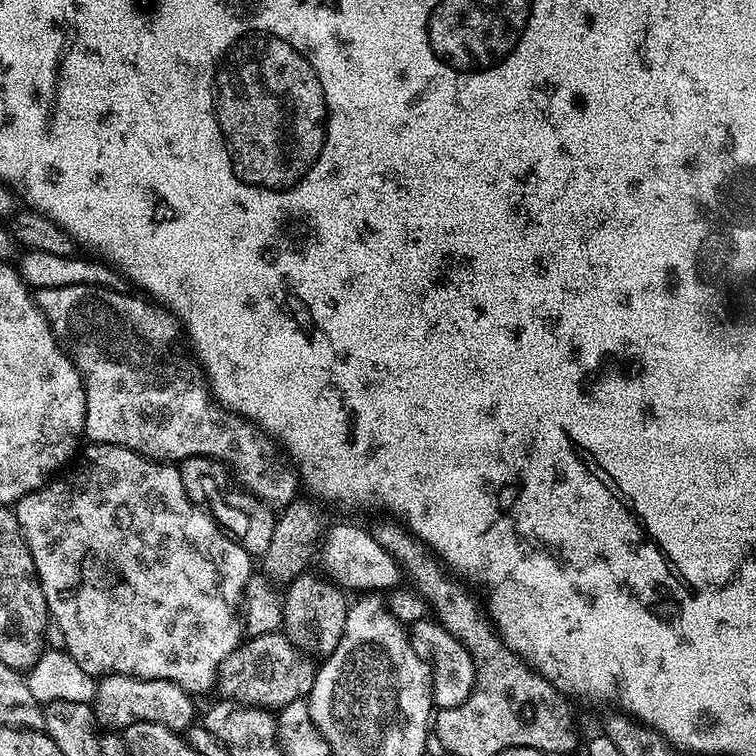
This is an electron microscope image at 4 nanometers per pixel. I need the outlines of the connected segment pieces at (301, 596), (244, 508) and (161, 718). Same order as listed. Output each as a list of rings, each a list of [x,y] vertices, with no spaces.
[[[301,574],[283,589],[282,635],[299,652],[303,652],[312,658],[323,658],[330,655],[334,646],[338,646],[338,642],[342,638],[350,600],[343,588],[333,584],[323,575],[308,575]]]
[[[191,456],[179,461],[178,467],[182,486],[186,486],[186,494],[192,503],[211,512],[217,524],[230,534],[231,539],[237,540],[249,556],[263,557],[266,546],[270,546],[270,538],[274,538],[277,513],[243,488],[234,486],[228,469],[218,460],[211,460],[208,456]]]
[[[109,674],[96,680],[94,719],[104,730],[122,730],[134,722],[158,722],[180,734],[191,728],[197,719],[192,700],[182,686],[169,680],[143,680],[137,676]]]

